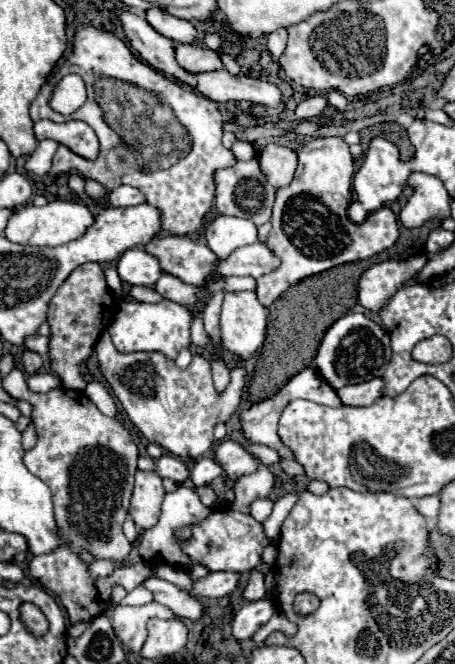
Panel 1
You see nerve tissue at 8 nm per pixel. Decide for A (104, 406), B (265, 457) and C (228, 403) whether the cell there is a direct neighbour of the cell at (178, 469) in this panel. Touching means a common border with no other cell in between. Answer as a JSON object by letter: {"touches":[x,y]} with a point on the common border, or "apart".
{"A":"apart","B":"apart","C":{"touches":[173,455]}}

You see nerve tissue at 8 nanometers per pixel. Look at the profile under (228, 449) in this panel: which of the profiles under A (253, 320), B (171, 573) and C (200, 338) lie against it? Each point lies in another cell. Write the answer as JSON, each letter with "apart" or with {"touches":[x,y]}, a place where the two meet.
{"A":"apart","B":"apart","C":"apart"}

